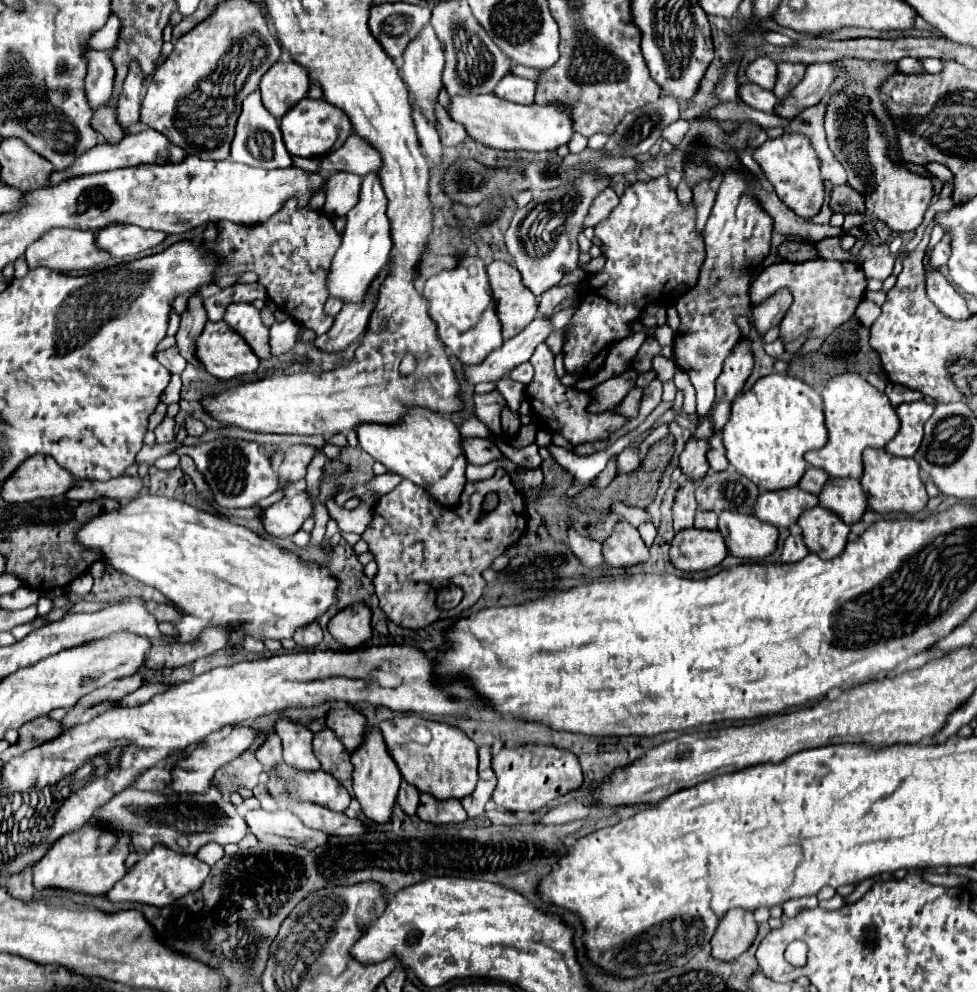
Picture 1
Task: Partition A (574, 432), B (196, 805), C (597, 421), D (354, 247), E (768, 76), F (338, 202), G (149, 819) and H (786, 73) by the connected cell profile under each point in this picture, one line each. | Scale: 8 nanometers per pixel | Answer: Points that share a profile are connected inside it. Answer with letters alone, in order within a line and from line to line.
A C
B G
D
E
F
H

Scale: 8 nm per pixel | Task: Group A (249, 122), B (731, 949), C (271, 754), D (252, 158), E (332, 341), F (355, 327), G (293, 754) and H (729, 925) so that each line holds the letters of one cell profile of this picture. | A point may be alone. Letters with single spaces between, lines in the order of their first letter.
A D
B H
C
E F
G

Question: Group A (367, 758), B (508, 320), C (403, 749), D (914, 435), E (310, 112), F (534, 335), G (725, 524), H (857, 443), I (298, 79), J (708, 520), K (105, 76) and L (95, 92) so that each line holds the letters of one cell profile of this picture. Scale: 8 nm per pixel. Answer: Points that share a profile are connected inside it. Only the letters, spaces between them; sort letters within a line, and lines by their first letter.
A
B
C
D
E
F
G
H
I
J
K L

